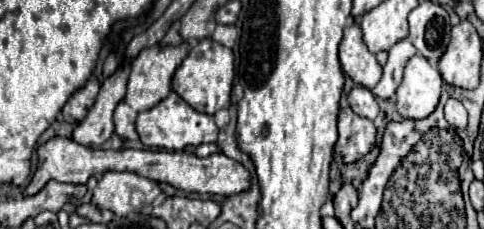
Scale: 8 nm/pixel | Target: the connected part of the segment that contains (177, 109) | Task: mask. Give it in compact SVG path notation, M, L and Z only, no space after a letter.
M169 93L169 97L165 97L155 107L151 107L147 111L141 111L137 115L135 127L137 127L137 133L139 133L139 141L145 147L159 147L159 149L167 149L167 151L181 151L187 145L197 147L201 143L215 143L217 133L219 133L219 129L217 129L211 115L203 115L203 113L191 109L175 93Z

